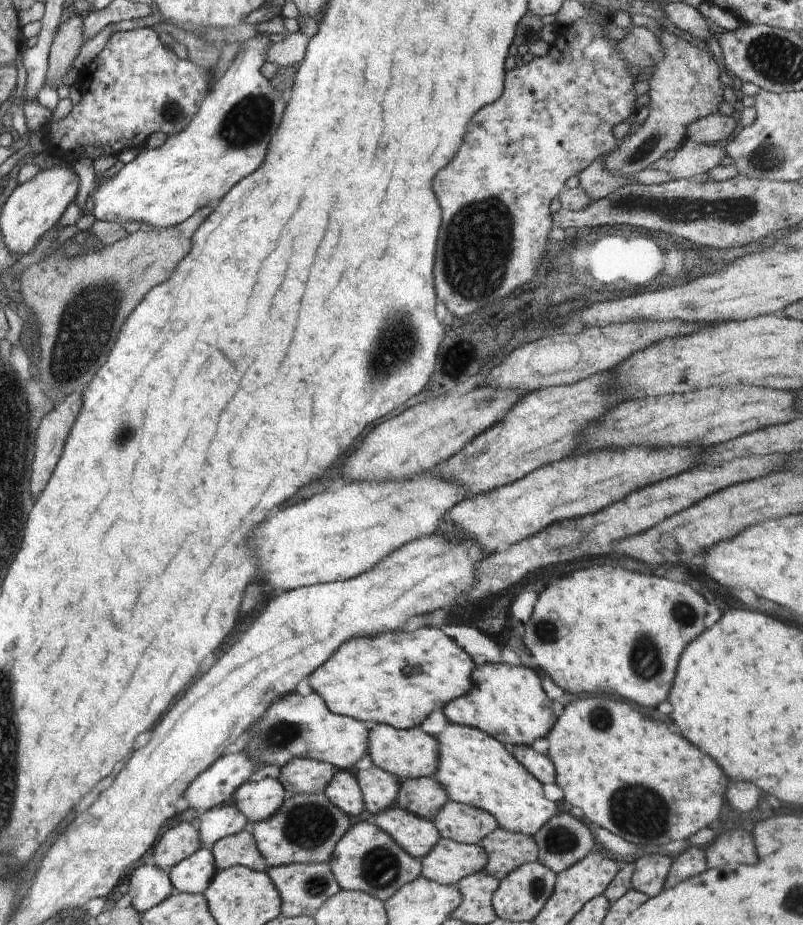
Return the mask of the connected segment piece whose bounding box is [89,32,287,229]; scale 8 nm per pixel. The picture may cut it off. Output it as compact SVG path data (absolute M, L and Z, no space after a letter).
M259 32L257 37L242 42L231 66L224 76L213 81L209 93L196 111L196 116L182 132L167 136L166 142L156 149L144 147L142 154L125 164L113 178L102 179L102 184L89 194L89 214L93 220L119 225L138 222L156 229L175 228L177 224L190 218L196 210L208 206L210 201L219 201L242 178L262 166L287 104L282 93L273 88L270 80L260 72L260 67L266 62L266 52L272 46L268 37L268 33Z

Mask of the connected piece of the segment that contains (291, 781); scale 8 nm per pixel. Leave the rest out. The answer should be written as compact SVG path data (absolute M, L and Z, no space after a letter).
M294 757L289 760L278 774L280 784L287 795L324 793L337 769L327 762L311 758Z

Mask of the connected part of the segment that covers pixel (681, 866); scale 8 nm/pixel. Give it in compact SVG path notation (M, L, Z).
M691 844L686 847L683 853L679 856L673 856L672 866L670 866L670 872L664 880L664 888L672 888L676 886L678 882L689 879L692 876L698 876L707 869L705 850L694 847Z

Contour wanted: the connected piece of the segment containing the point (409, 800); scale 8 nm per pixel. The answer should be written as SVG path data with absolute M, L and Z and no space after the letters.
M433 777L413 778L399 783L396 806L433 821L448 799Z

